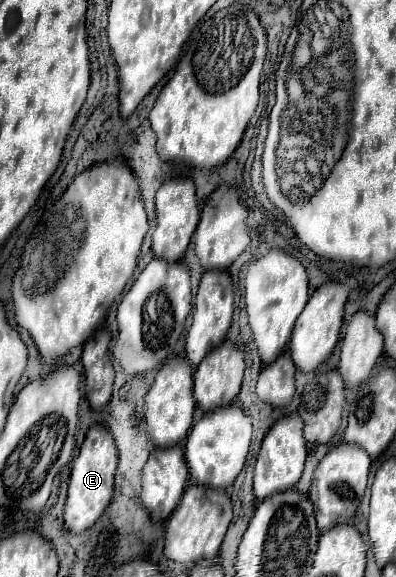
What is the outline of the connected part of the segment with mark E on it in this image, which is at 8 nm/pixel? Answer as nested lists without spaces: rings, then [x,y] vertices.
[[[93,425],[89,427],[85,441],[81,445],[79,457],[73,461],[69,477],[69,495],[65,503],[65,525],[73,533],[81,533],[95,525],[95,521],[105,513],[113,501],[113,477],[117,467],[117,447],[107,427]]]

